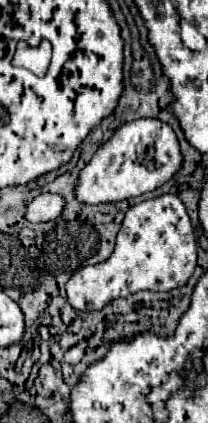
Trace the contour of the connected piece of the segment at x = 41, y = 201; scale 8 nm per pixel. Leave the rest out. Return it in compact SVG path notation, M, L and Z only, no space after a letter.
M39 194L25 204L25 220L49 222L55 220L63 210L63 198L57 194Z

